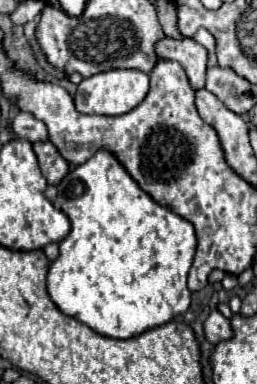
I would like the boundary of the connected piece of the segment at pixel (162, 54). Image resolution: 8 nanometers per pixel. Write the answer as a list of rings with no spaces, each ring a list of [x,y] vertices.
[[[164,36],[154,44],[154,54],[160,60],[174,60],[180,62],[186,70],[190,86],[194,90],[204,88],[204,74],[206,74],[206,48],[202,48],[192,38],[170,38]]]

